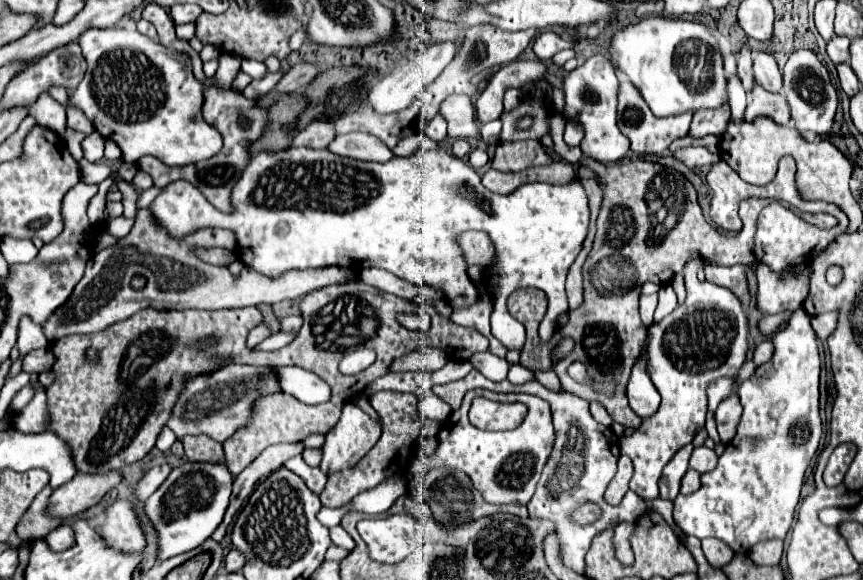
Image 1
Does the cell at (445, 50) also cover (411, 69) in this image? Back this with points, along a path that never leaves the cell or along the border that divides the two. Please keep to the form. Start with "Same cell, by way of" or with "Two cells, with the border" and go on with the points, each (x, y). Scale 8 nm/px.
Same cell, by way of (434, 65)

